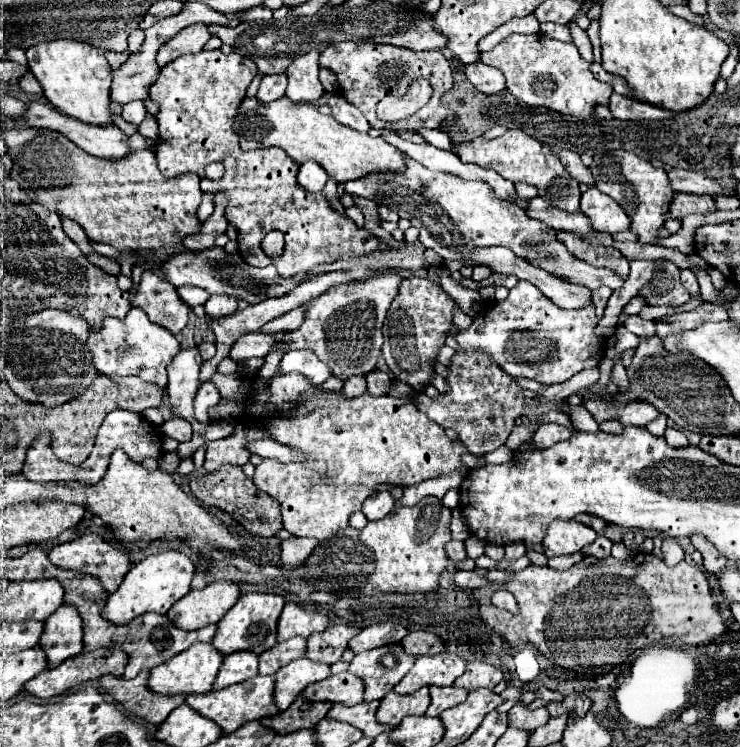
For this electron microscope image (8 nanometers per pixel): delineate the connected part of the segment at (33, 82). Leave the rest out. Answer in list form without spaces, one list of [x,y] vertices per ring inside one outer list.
[[[26,72],[26,74],[20,78],[20,88],[22,88],[24,92],[28,92],[28,94],[36,94],[36,96],[42,96],[42,94],[44,94],[40,82],[32,76],[32,72]]]

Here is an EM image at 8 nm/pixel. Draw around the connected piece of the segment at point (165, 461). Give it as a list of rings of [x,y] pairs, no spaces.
[[[167,452],[159,459],[159,468],[166,472],[173,472],[179,466],[180,458],[176,452]]]

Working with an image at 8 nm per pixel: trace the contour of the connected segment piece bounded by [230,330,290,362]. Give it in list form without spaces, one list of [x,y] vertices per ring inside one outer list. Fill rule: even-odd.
[[[256,330],[256,332],[248,332],[248,334],[242,334],[232,350],[230,350],[230,358],[232,360],[248,360],[248,358],[254,358],[254,356],[266,356],[274,344],[278,344],[286,334],[290,334],[288,330],[280,330],[280,332],[272,332],[272,334],[266,334],[262,330]]]

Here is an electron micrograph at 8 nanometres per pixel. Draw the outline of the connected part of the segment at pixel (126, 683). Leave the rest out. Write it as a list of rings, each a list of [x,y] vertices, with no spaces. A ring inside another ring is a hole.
[[[142,670],[136,678],[126,680],[114,674],[104,674],[100,678],[100,686],[106,688],[116,702],[124,704],[126,710],[134,712],[136,716],[152,722],[152,724],[162,724],[168,714],[184,704],[186,696],[164,696],[156,694],[148,688],[148,670]]]

